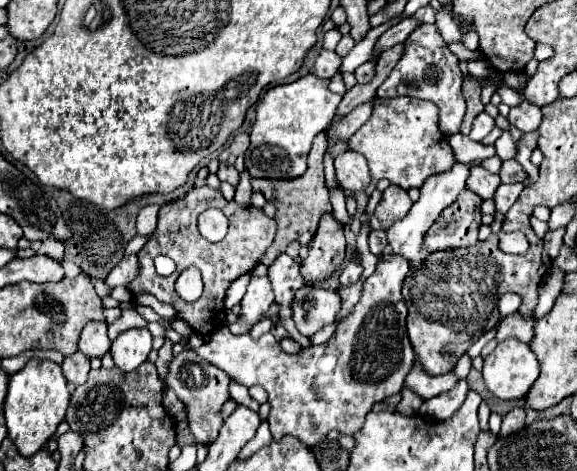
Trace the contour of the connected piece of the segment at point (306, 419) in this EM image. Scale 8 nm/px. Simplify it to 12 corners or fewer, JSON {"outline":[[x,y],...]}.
{"outline":[[383,254],[333,338],[285,354],[217,328],[193,350],[269,392],[273,440],[353,436],[415,362]]}

